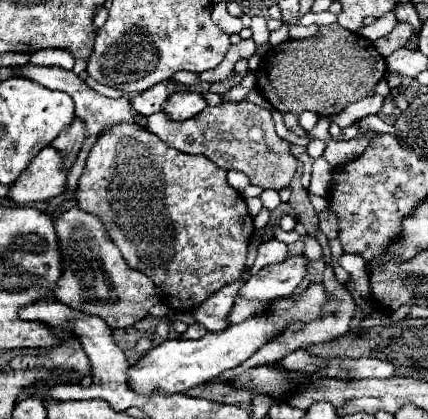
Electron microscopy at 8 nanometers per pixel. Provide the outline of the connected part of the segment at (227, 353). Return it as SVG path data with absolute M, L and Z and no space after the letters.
M311 284L299 298L277 298L273 300L273 306L269 312L257 318L249 318L241 324L229 326L227 330L219 334L205 334L199 340L165 340L151 348L143 358L139 358L127 372L127 384L141 396L151 394L185 394L187 390L205 384L213 378L217 378L221 372L231 370L239 366L243 360L253 356L263 344L267 344L275 334L283 328L287 328L293 322L311 322L317 316L323 316L327 312L335 312L337 302L325 298L325 286L323 284Z

